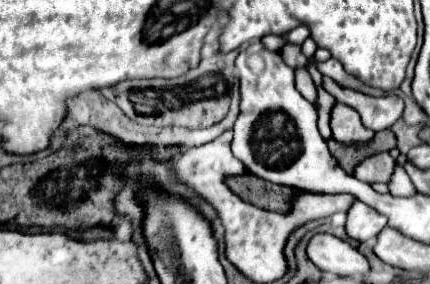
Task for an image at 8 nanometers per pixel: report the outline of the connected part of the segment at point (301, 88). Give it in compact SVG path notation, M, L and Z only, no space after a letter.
M298 68L296 70L296 88L308 102L316 100L316 86L314 86L314 82L312 82L312 78L310 78L306 68Z

